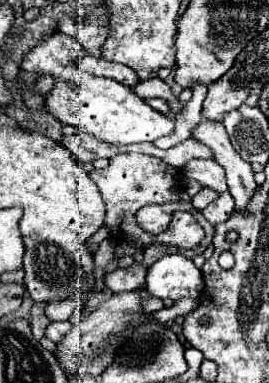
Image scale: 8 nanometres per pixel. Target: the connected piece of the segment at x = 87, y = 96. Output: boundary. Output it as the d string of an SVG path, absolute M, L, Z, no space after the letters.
M54 30L48 36L44 36L44 40L34 50L30 50L20 62L22 70L48 72L58 80L54 90L46 96L46 110L52 116L56 116L64 124L78 126L80 130L110 144L154 142L156 138L172 132L174 122L168 116L152 110L138 96L134 96L134 92L128 86L122 86L112 78L96 78L80 70L74 64L74 60L82 54L84 50L72 36Z

